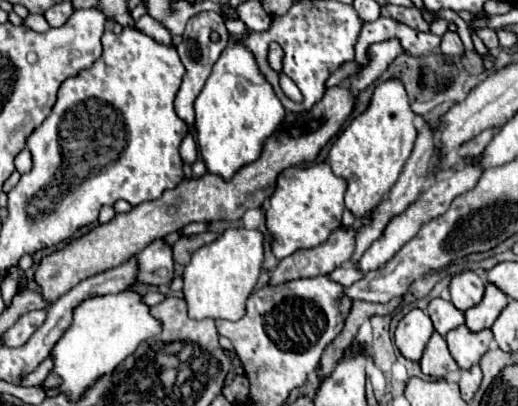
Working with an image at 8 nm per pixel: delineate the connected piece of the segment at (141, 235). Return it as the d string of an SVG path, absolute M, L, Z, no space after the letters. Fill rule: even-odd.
M332 87L326 89L324 97L312 105L310 111L298 113L298 123L294 117L288 121L282 121L280 127L264 141L262 153L256 161L244 165L236 175L226 181L220 175L214 175L206 171L202 177L182 179L174 189L168 189L162 193L162 197L140 203L132 207L128 213L116 213L112 221L102 223L94 229L90 229L86 235L72 239L64 249L58 249L46 257L42 257L34 281L40 287L40 295L46 301L46 305L52 305L60 295L68 293L76 283L80 283L86 277L92 277L100 271L106 271L108 267L116 267L124 263L124 259L130 259L132 255L138 255L148 243L152 243L158 237L166 237L172 231L178 231L194 221L238 221L242 219L244 211L250 207L258 207L268 191L272 193L276 177L280 171L304 163L314 161L320 149L340 131L342 123L352 113L354 99L350 97L350 89L346 87ZM254 195L250 201L248 197Z

